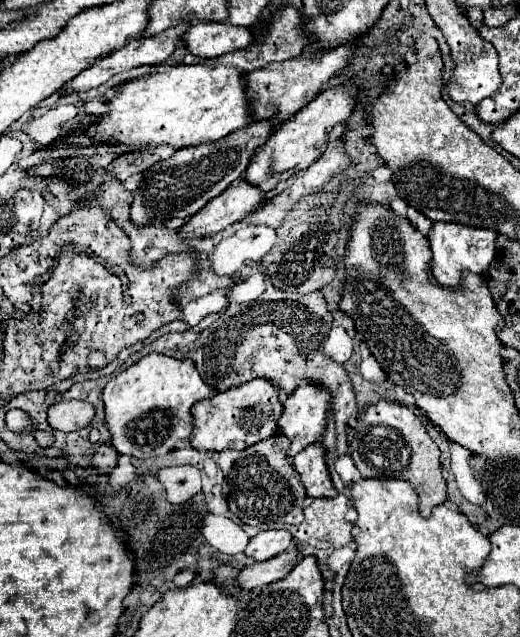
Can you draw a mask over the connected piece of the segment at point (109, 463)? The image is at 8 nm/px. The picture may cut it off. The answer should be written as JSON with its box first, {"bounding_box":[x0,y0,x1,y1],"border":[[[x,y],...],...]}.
{"bounding_box":[91,444,119,474],"border":[[[104,444],[100,446],[95,456],[93,456],[91,468],[95,468],[97,474],[109,474],[115,468],[117,458],[119,458],[117,450],[111,444]]]}

